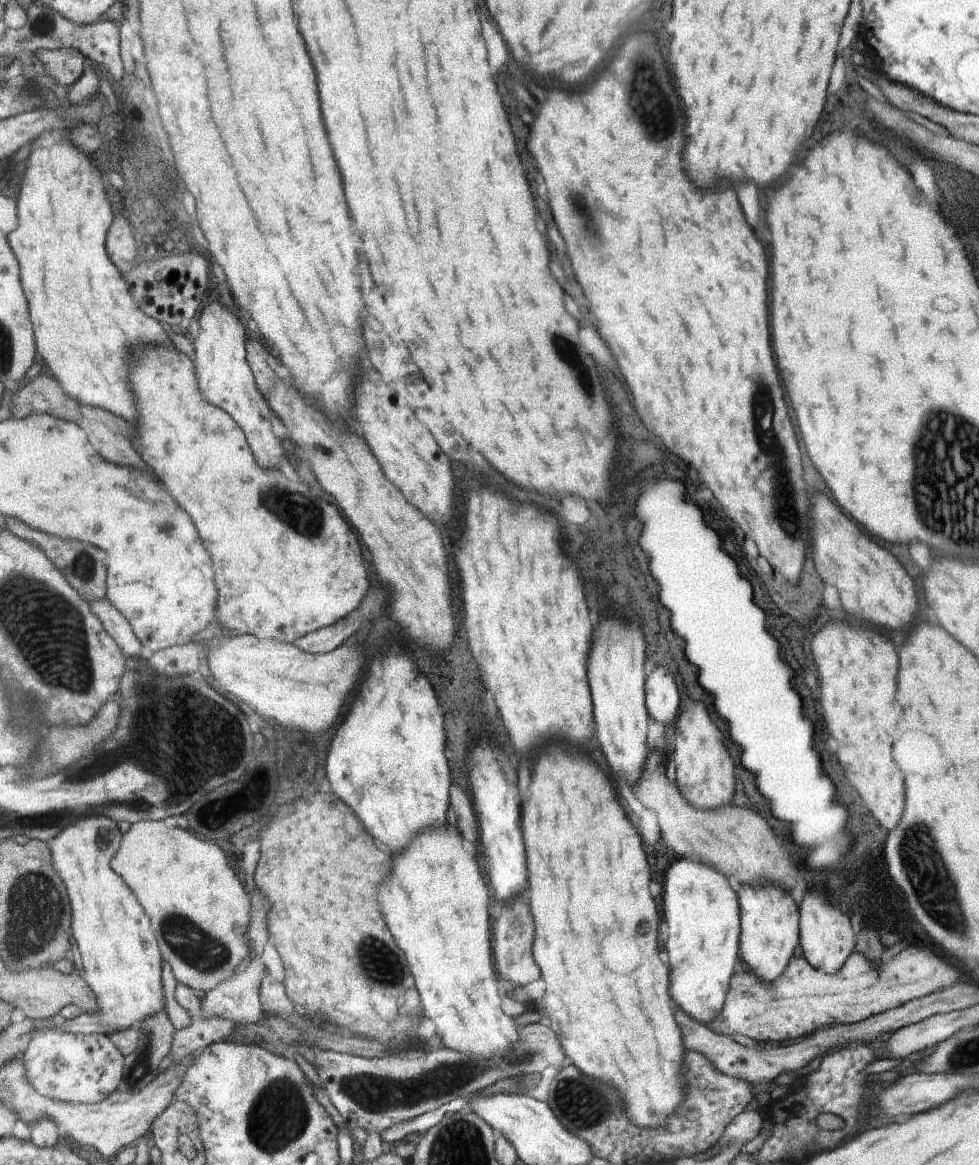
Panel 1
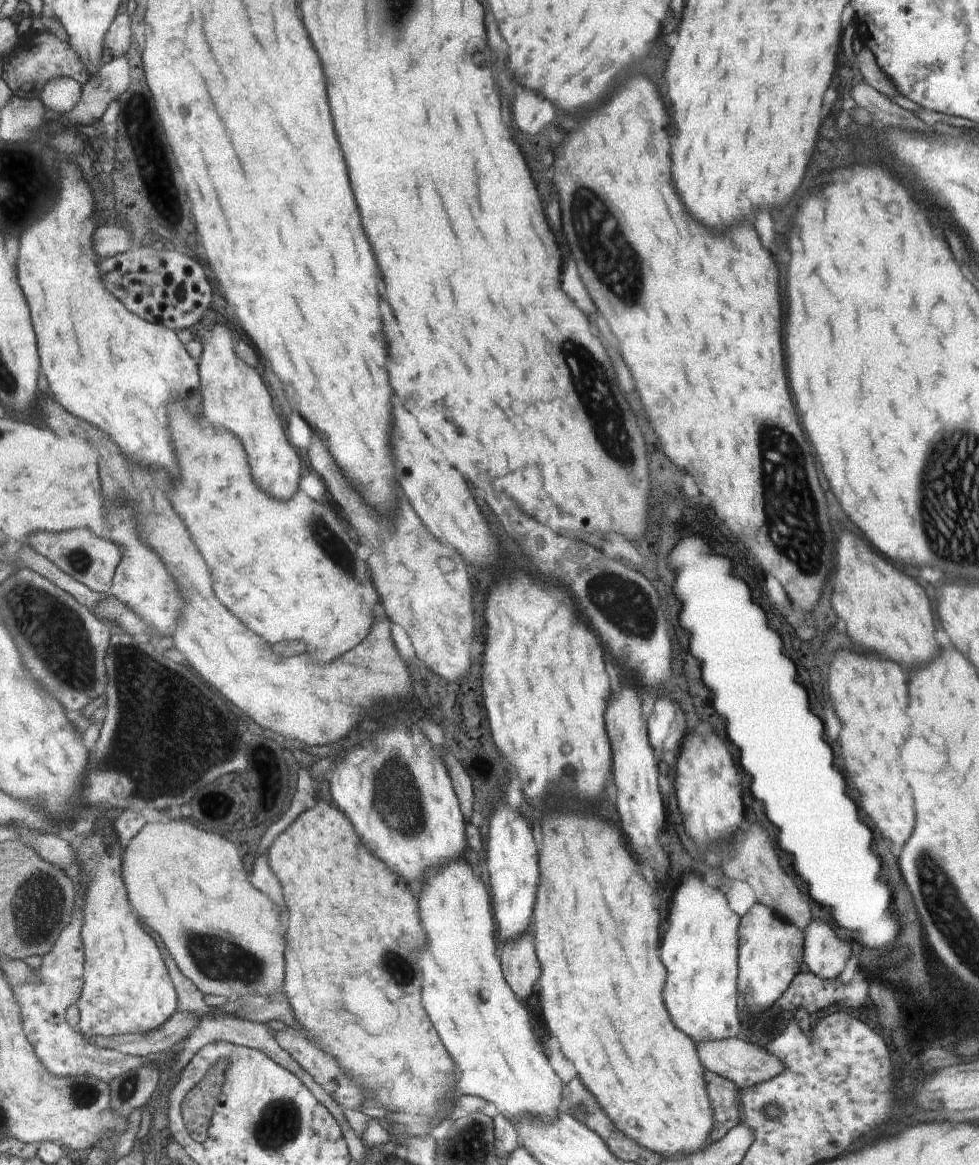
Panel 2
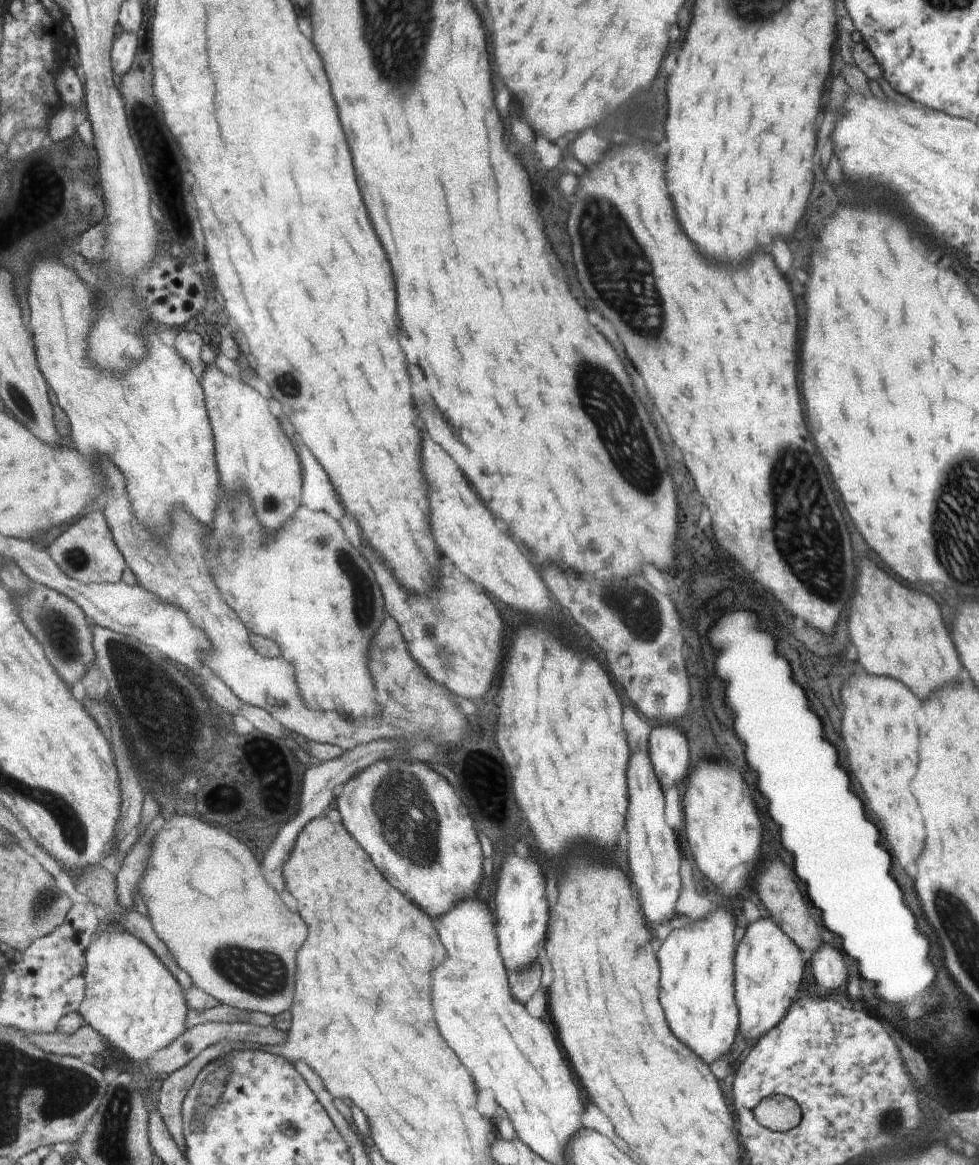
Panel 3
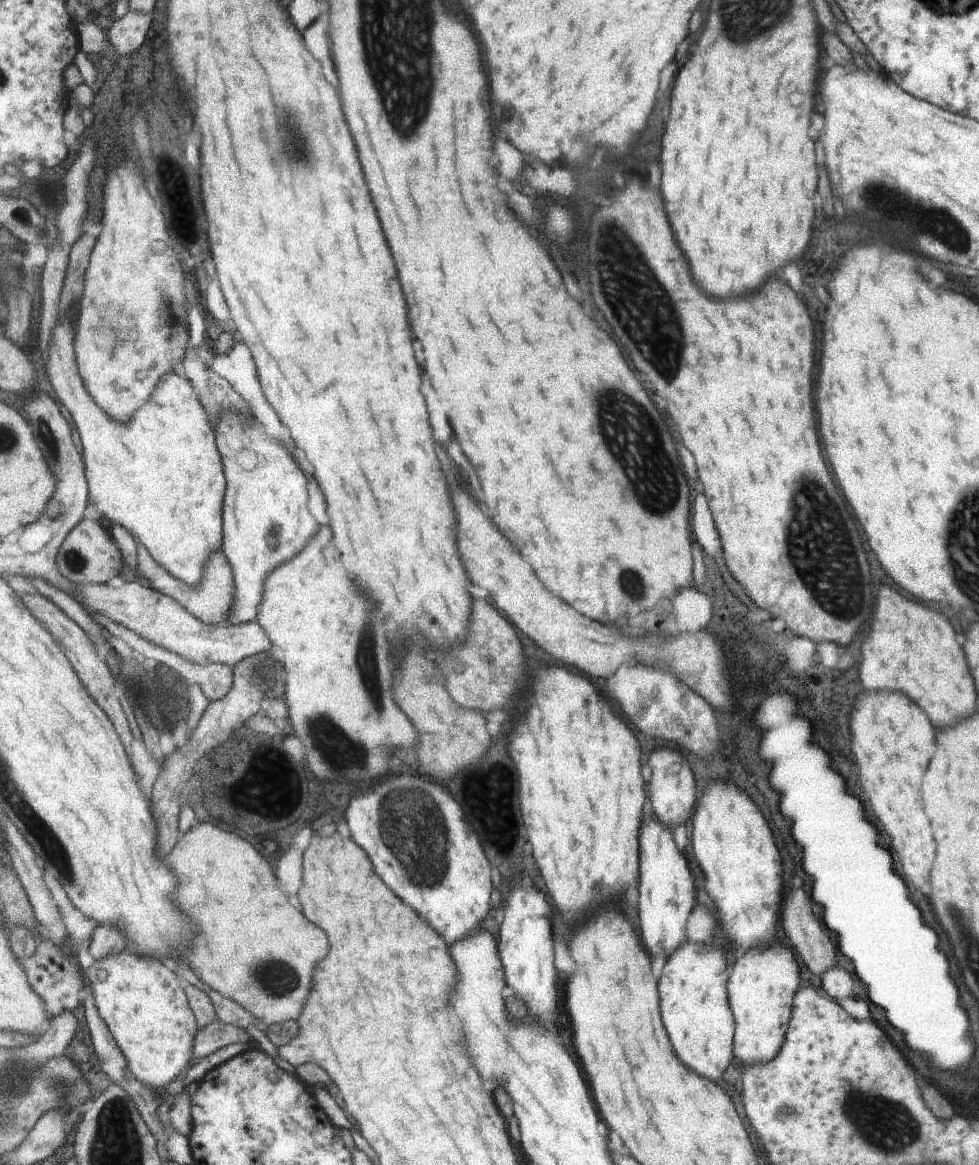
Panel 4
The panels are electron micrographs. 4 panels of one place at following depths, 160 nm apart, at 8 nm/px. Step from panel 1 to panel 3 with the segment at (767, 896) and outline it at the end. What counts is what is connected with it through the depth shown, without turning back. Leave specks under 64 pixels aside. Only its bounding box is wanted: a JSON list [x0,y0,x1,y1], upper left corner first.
[734,916,802,1043]

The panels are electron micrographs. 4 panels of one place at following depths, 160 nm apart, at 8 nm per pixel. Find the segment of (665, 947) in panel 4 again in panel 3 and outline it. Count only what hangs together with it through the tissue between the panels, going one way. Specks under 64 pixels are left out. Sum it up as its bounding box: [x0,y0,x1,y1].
[624,747,682,922]

